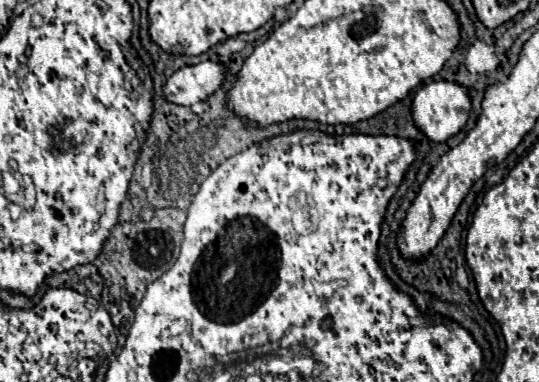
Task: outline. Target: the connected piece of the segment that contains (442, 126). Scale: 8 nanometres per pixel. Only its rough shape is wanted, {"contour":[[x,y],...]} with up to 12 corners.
{"contour":[[446,80],[424,84],[412,100],[416,128],[430,142],[458,134],[468,92]]}

